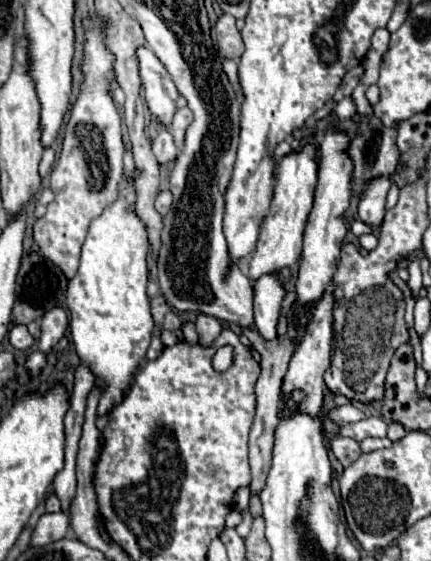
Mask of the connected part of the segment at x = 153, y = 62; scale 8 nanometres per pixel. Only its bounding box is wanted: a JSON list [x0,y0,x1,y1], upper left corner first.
[135,46,179,126]

